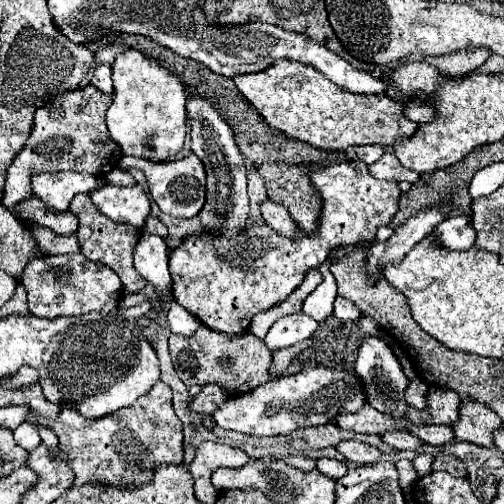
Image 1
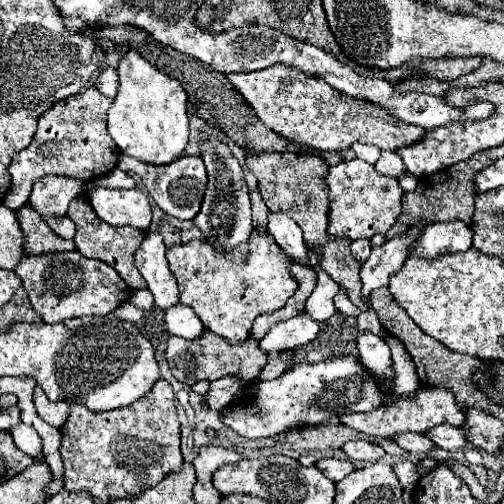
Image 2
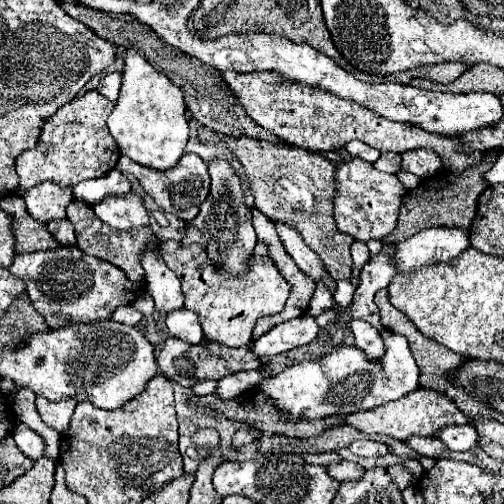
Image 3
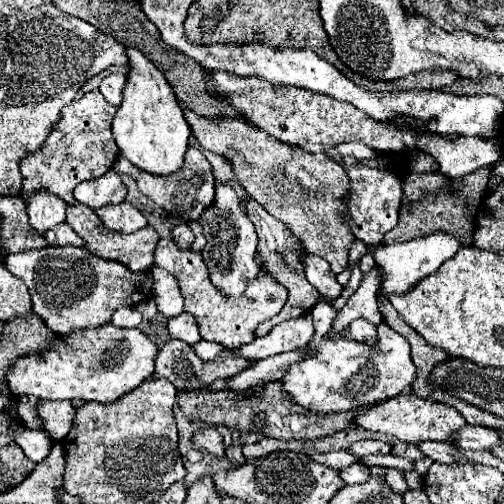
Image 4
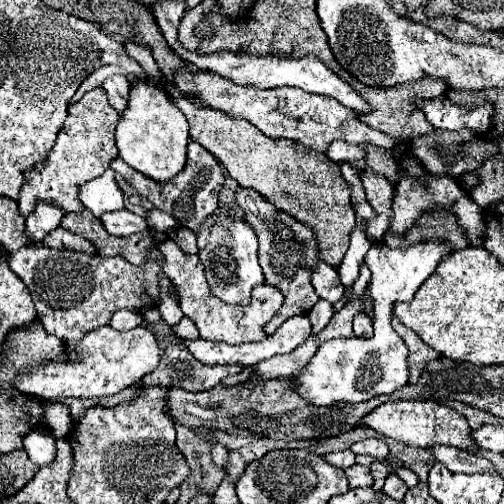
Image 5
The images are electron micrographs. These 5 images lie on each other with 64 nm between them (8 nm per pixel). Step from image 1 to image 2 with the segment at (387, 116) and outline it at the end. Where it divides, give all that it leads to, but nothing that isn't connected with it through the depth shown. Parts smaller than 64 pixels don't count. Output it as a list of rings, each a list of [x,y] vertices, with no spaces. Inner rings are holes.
[[[276,64],[260,72],[228,74],[228,80],[270,130],[292,142],[308,144],[316,150],[342,150],[350,148],[352,142],[364,142],[374,144],[380,150],[396,152],[400,146],[414,144],[424,136],[424,128],[404,124],[384,108],[368,100],[354,100],[352,96],[344,96],[324,80],[304,76],[298,68],[286,64]]]

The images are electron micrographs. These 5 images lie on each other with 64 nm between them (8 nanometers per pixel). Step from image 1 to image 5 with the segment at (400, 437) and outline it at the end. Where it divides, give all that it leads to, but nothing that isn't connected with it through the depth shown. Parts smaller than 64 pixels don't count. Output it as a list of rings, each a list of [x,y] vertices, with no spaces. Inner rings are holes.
[[[434,444],[434,448],[428,448],[428,450],[438,462],[448,466],[452,472],[466,472],[466,474],[494,472],[494,466],[488,460],[478,458],[470,454],[468,450],[460,450],[454,446],[442,446],[442,444]]]

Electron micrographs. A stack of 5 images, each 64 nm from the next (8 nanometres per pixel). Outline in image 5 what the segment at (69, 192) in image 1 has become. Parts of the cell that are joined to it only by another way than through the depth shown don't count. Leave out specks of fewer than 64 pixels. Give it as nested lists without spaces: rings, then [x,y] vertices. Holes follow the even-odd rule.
[[[36,204],[34,212],[26,218],[26,234],[32,244],[40,244],[48,232],[60,226],[64,210],[56,204]]]

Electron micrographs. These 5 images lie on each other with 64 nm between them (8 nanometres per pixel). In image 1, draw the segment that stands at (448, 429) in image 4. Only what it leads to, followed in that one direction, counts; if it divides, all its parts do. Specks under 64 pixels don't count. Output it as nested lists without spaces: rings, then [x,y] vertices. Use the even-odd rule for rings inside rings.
[[[430,386],[428,390],[428,408],[424,412],[410,408],[410,422],[426,422],[426,424],[452,424],[458,420],[458,404],[460,396],[448,388]],[[364,406],[360,412],[344,412],[338,414],[334,418],[336,426],[344,428],[344,430],[352,430],[352,432],[364,432],[364,434],[384,434],[388,430],[404,430],[406,422],[404,420],[394,420],[388,414],[382,414],[378,410],[374,410],[372,406]]]

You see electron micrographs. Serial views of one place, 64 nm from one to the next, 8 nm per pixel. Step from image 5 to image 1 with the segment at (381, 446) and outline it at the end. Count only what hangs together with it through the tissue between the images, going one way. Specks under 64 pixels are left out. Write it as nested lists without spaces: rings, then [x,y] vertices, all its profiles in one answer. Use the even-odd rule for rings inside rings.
[[[344,440],[344,442],[336,444],[336,450],[346,460],[352,460],[356,464],[370,464],[370,462],[376,462],[380,458],[378,448],[372,448],[370,444],[364,444],[364,442],[358,442],[358,440]]]

